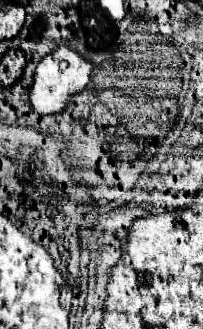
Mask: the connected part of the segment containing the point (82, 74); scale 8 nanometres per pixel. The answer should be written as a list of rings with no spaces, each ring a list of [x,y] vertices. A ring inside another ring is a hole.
[[[60,46],[56,52],[48,54],[46,58],[40,60],[40,64],[34,70],[34,84],[30,90],[30,104],[32,110],[40,116],[48,116],[48,114],[58,114],[64,112],[68,106],[70,96],[80,94],[88,82],[90,82],[90,72],[92,72],[92,64],[86,62],[78,52],[74,52],[68,46]]]

